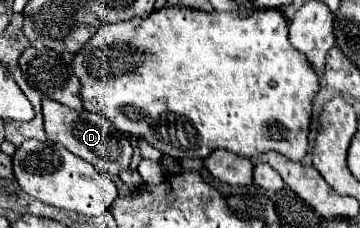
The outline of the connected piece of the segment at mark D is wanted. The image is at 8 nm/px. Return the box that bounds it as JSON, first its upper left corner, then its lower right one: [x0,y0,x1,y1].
[42,100,132,180]

